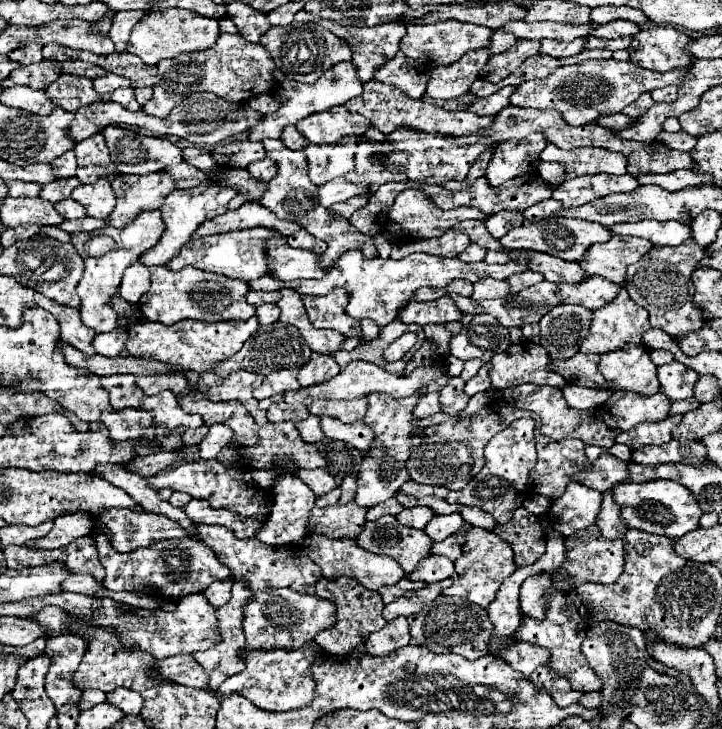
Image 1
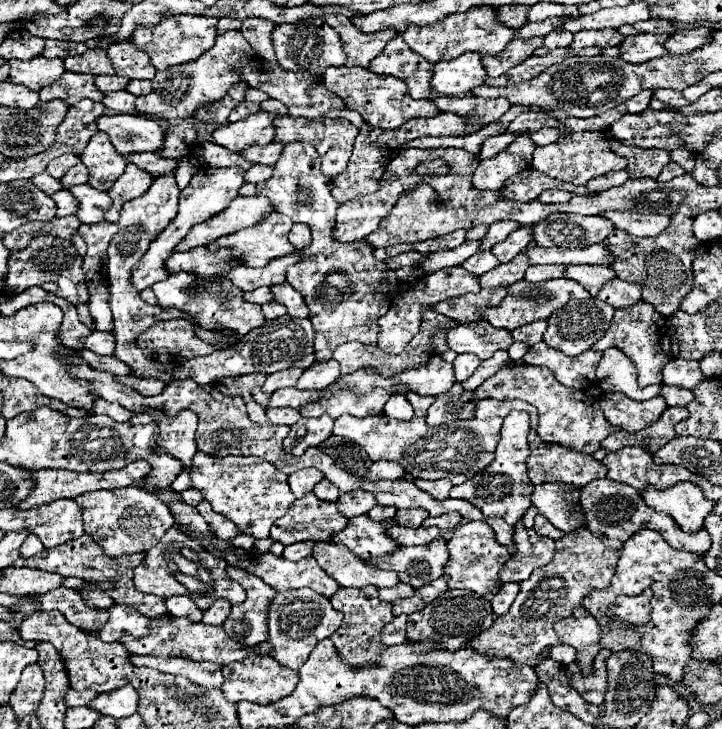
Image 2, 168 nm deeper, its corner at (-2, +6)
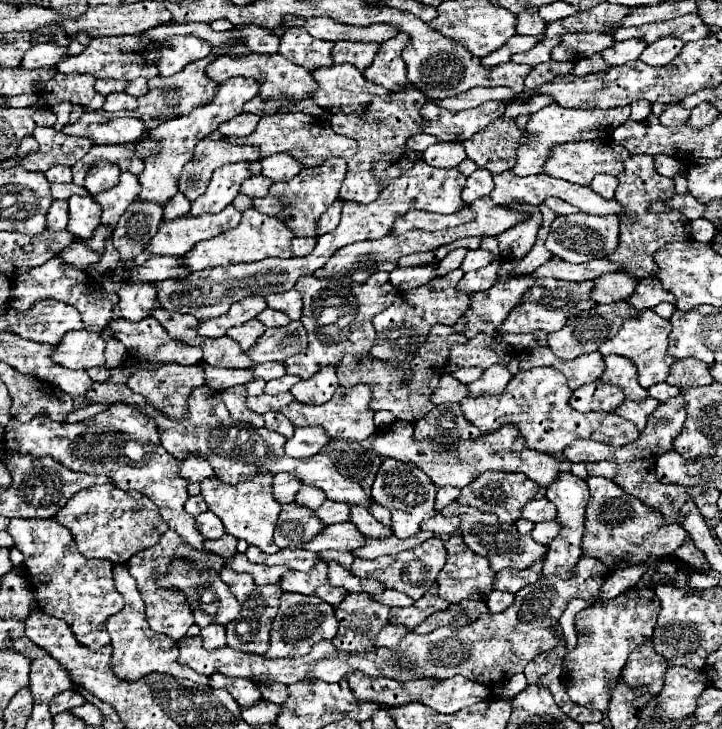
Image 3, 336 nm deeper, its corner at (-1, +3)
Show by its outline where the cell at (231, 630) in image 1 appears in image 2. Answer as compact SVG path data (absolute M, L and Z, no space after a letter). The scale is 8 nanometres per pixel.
M228 565L228 575L244 587L246 601L230 609L224 629L234 641L240 641L242 647L258 645L268 639L268 607L276 591L270 585L264 585L260 577L244 569Z

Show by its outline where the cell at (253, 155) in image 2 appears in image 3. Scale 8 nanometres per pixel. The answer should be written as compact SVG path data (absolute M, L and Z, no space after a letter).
M279 152L279 156L261 158L259 162L263 166L261 174L271 180L291 180L303 168L303 164L299 164L299 160L287 156L287 152Z

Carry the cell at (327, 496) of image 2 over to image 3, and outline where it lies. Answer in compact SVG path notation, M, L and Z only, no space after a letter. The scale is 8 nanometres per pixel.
M303 486L299 492L297 492L297 504L303 504L303 506L309 506L311 510L319 508L323 502L327 500L327 496L323 496L323 490L315 488L315 486Z

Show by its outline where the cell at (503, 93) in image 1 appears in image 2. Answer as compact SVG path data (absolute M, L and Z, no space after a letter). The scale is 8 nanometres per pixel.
M472 95L438 97L434 103L440 111L450 111L468 119L466 133L478 131L480 127L496 121L510 109L508 99L482 99L482 97L472 97Z

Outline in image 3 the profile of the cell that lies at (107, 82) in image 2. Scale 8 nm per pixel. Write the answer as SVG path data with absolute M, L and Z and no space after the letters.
M97 80L95 82L95 90L103 96L113 94L113 92L125 92L125 88L127 88L127 82L123 80Z

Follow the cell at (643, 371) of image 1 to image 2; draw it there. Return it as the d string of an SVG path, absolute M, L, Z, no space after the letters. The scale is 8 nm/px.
M620 349L604 351L596 369L596 385L602 391L618 391L634 401L646 401L658 395L660 385L650 385L642 389L636 377L636 365Z

